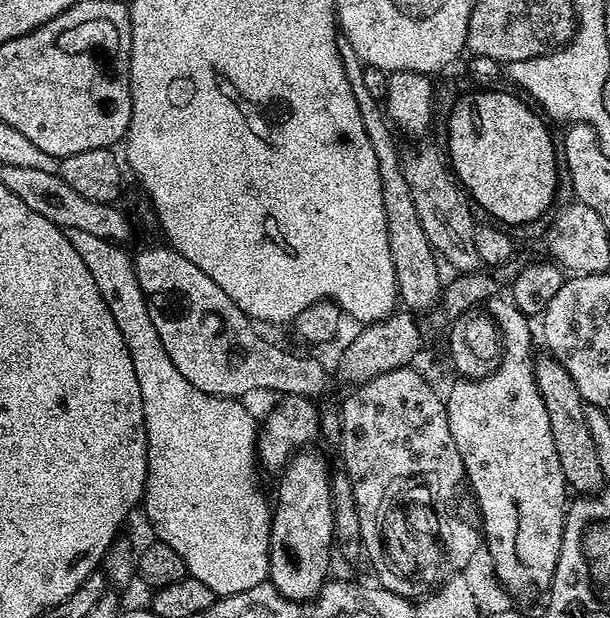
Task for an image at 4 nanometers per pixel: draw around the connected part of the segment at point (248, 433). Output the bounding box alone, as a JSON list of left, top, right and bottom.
[66,228,272,596]

